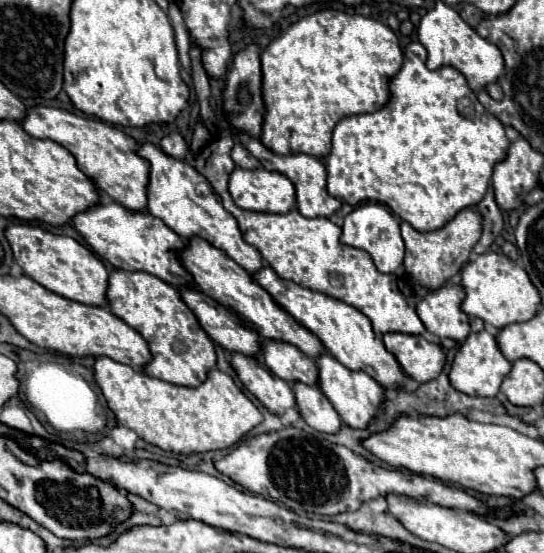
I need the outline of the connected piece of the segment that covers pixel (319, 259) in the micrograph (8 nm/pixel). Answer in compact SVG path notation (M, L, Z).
M221 136L211 140L195 160L195 170L201 172L213 190L219 194L227 212L235 216L239 222L239 230L247 244L253 244L265 262L285 280L293 280L299 286L305 286L315 292L323 292L327 296L339 298L345 304L361 310L371 322L377 336L387 332L403 332L403 334L423 334L425 326L415 312L415 294L411 286L395 274L379 274L371 256L365 250L357 250L345 246L339 240L339 226L333 224L329 218L303 218L297 210L287 214L265 214L265 212L251 212L239 208L229 190L227 182L231 172L235 170L235 162L231 160L233 136Z

